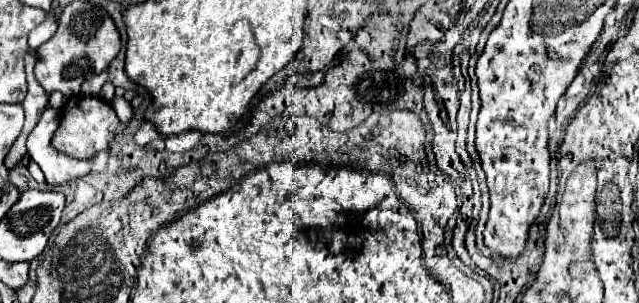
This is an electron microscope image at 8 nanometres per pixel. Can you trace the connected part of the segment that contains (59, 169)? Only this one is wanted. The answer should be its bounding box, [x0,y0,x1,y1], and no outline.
[27,108,93,184]

